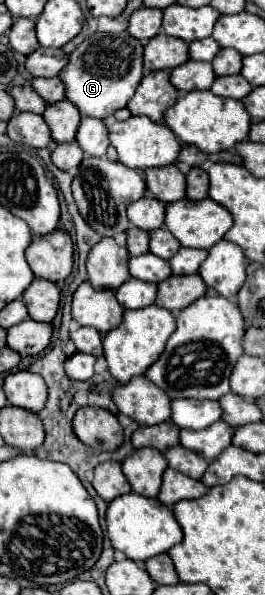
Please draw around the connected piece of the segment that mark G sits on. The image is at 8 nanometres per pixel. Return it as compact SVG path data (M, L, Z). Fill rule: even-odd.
M94 33L70 55L68 65L60 71L60 79L66 85L66 99L72 101L82 115L106 119L114 111L124 109L134 95L138 81L144 77L142 61L142 41L134 39L130 33L106 35Z

